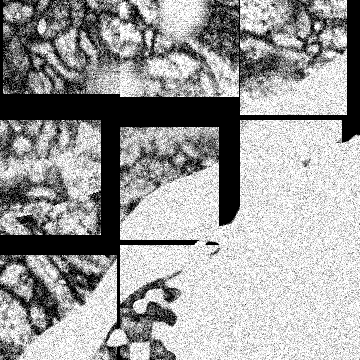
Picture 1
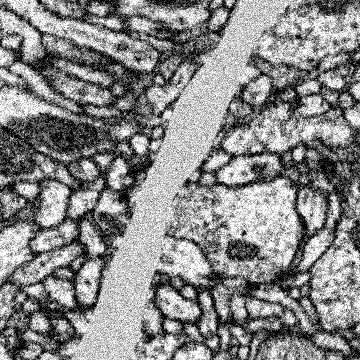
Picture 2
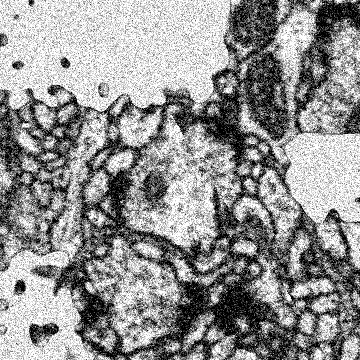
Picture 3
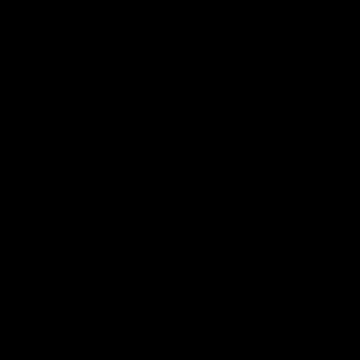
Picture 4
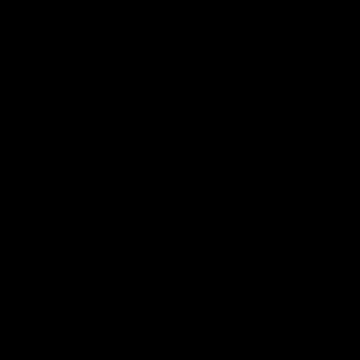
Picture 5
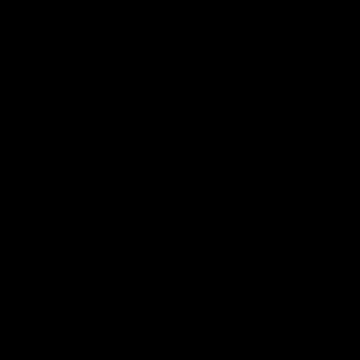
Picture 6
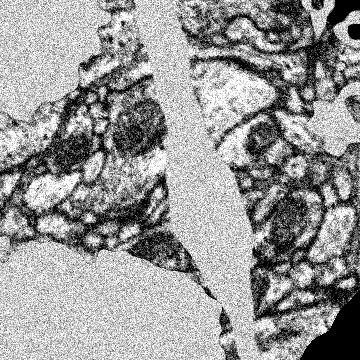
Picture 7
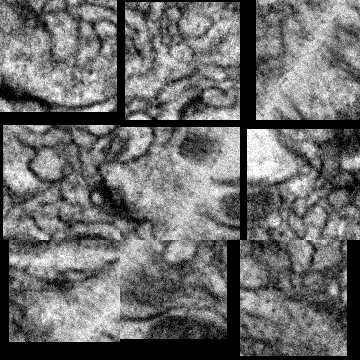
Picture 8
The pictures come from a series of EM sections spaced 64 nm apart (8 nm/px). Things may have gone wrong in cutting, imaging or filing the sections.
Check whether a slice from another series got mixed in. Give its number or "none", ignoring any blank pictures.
none

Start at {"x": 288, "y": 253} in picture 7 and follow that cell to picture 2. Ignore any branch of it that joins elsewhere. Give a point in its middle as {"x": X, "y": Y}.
{"x": 256, "y": 95}

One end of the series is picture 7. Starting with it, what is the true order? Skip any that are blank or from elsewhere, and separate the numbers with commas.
7, 1, 8, 3, 2

